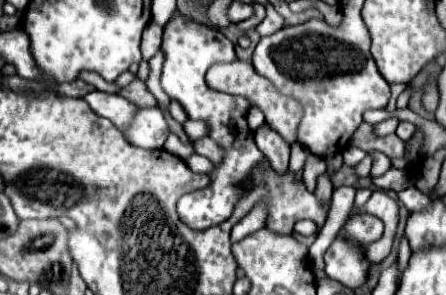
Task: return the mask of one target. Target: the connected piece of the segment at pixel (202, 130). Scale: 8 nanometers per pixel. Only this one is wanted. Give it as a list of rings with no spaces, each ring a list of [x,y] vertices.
[[[187,120],[183,124],[183,128],[185,128],[185,132],[187,132],[187,136],[189,136],[191,142],[209,136],[209,126],[203,120]]]

